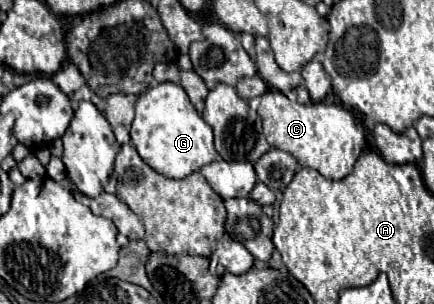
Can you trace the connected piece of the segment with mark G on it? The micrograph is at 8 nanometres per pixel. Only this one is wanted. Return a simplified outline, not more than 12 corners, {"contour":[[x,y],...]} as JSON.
{"contour":[[176,83],[138,95],[130,141],[184,179],[220,158]]}

